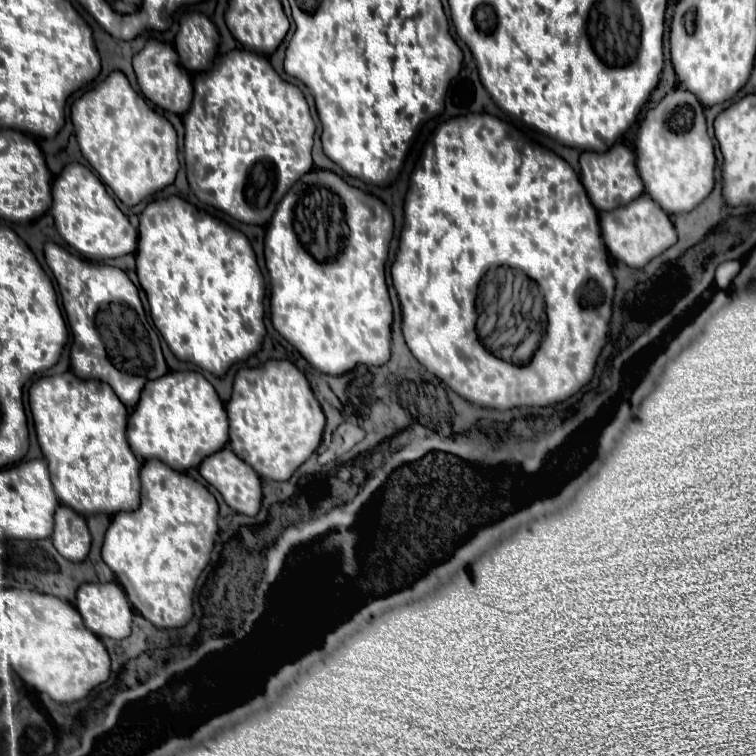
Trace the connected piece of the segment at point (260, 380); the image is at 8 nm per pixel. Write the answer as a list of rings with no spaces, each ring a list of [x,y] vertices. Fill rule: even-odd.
[[[268,361],[258,369],[240,369],[226,411],[230,419],[228,447],[262,479],[270,481],[288,481],[294,475],[318,449],[326,423],[306,377],[288,361]]]

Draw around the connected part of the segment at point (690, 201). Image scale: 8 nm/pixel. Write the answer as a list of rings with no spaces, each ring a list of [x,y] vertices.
[[[672,89],[656,109],[646,113],[638,129],[636,165],[644,181],[644,191],[668,215],[688,213],[714,189],[714,145],[706,133],[704,107],[690,91]]]

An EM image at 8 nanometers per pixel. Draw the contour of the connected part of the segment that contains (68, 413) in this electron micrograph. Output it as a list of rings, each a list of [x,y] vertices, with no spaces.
[[[72,371],[42,377],[30,387],[30,411],[44,459],[50,465],[52,485],[62,505],[80,515],[116,515],[140,505],[140,463],[126,441],[128,409],[110,391],[110,385],[82,381]]]

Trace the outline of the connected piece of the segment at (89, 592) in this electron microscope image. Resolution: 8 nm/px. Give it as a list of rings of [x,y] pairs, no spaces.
[[[84,583],[78,589],[76,611],[96,637],[120,641],[130,635],[134,611],[116,583]]]

